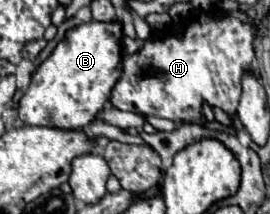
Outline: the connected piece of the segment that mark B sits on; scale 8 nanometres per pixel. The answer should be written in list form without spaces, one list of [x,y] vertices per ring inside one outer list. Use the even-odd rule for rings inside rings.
[[[83,23],[67,31],[47,61],[31,77],[31,85],[19,101],[19,119],[25,125],[57,127],[65,131],[85,129],[103,109],[121,73],[121,23]]]

